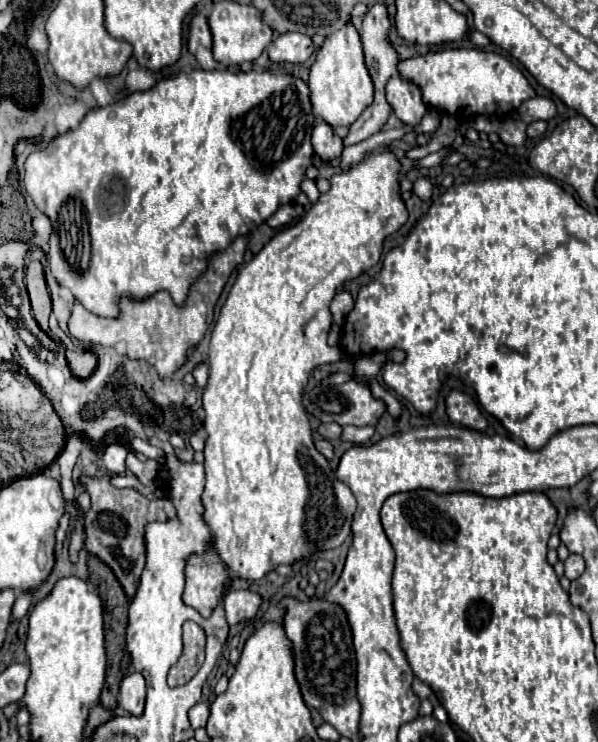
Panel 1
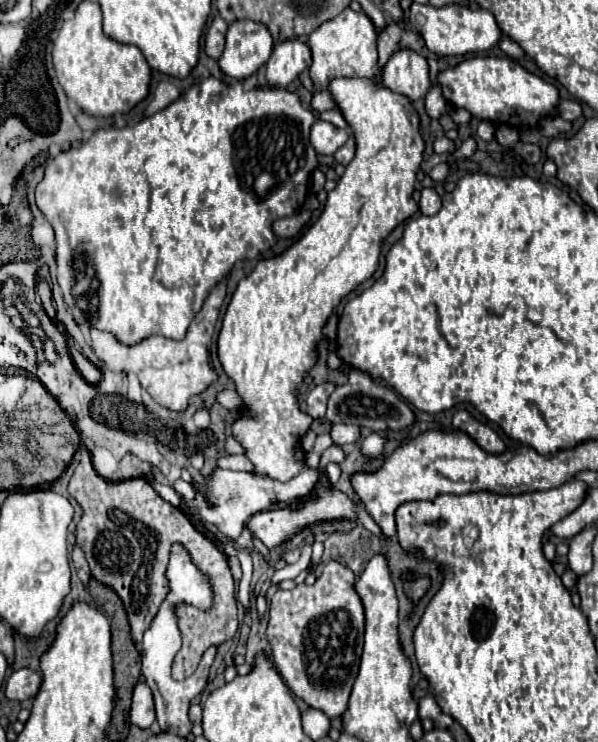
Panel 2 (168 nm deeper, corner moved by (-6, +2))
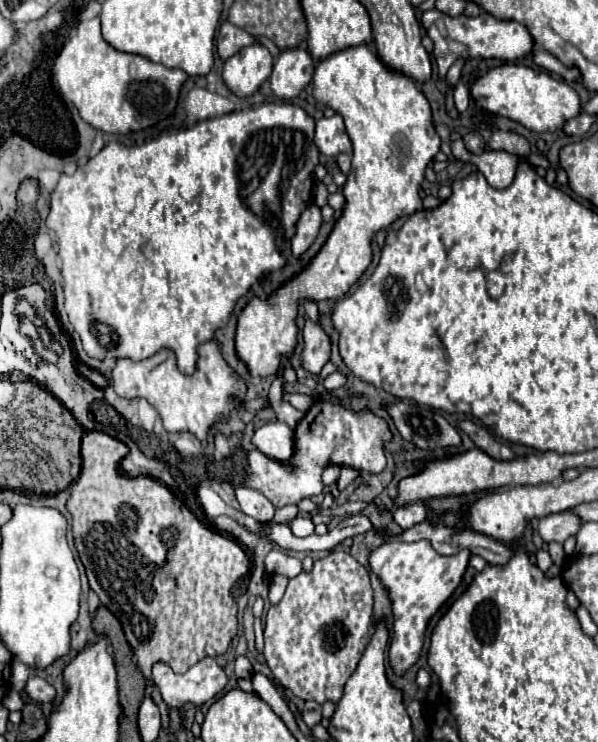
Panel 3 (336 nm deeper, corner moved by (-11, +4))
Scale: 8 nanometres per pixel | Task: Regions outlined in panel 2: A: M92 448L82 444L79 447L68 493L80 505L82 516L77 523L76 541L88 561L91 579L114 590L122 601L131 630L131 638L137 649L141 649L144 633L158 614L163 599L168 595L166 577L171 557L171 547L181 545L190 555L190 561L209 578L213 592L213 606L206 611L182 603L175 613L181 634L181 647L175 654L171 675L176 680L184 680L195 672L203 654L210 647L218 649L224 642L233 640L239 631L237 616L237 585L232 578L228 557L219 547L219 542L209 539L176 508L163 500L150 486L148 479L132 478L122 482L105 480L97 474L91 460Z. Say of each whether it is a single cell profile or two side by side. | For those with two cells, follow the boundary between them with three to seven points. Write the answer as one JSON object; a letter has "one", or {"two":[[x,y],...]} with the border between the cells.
{"A":"one"}

